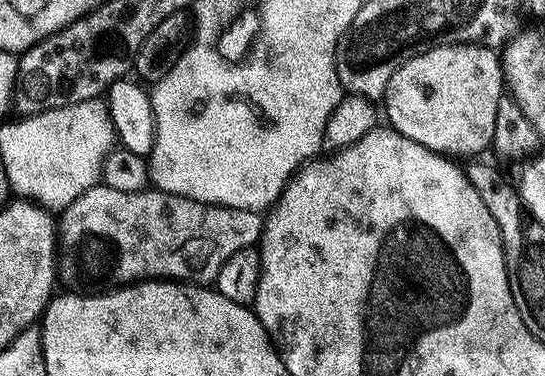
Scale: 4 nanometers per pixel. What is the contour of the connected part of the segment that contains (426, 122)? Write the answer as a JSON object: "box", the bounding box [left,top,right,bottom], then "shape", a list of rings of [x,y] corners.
{"box":[383,42,503,156],"shape":[[[458,42],[451,46],[436,46],[422,54],[416,54],[411,60],[407,60],[394,72],[391,80],[385,89],[383,99],[383,114],[389,117],[388,125],[394,130],[398,130],[403,136],[423,144],[427,149],[434,150],[436,154],[446,156],[457,156],[453,154],[481,154],[488,151],[493,144],[493,133],[495,132],[495,116],[499,108],[499,100],[503,96],[503,75],[501,73],[501,60],[496,49],[485,44],[474,44],[472,42]]]}

